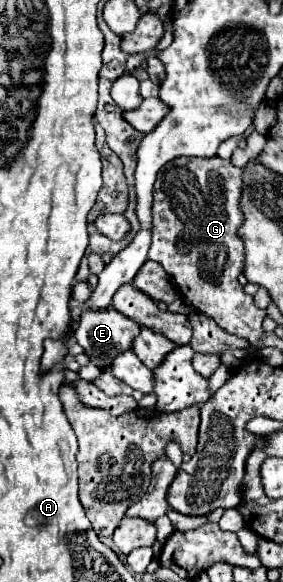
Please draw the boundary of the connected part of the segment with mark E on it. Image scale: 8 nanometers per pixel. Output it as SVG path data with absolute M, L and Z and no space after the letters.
M85 309L75 329L75 339L91 357L91 363L109 369L111 359L119 351L131 349L131 341L137 333L139 325L115 309Z

